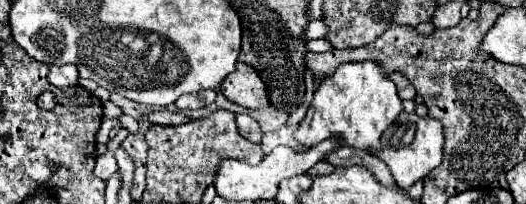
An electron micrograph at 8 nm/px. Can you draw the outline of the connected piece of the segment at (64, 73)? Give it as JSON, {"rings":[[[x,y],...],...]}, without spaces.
{"rings":[[[65,64],[65,66],[51,66],[51,72],[49,72],[49,82],[57,88],[67,88],[67,86],[75,86],[79,76],[77,76],[77,68],[71,66],[71,64]]]}

